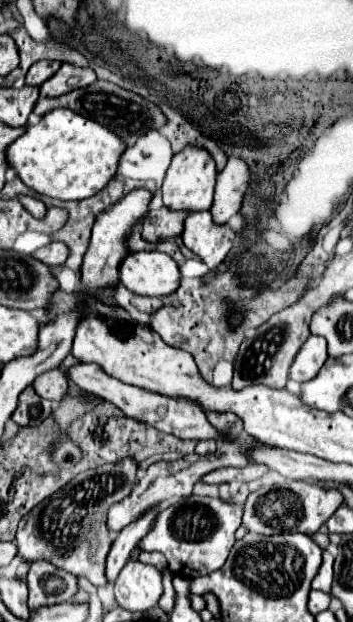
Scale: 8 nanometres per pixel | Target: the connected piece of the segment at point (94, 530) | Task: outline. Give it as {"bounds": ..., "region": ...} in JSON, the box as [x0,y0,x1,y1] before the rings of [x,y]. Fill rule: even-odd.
{"bounds":[17,457,137,585],"region":[[[125,457],[117,463],[107,463],[97,469],[79,473],[63,489],[41,501],[19,523],[17,547],[25,561],[47,559],[59,569],[73,575],[87,577],[93,585],[107,585],[105,581],[105,557],[111,547],[109,531],[105,529],[105,513],[109,505],[125,499],[137,483],[137,461]]]}

